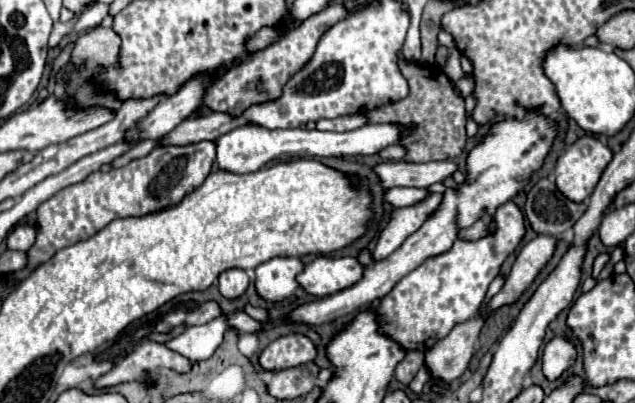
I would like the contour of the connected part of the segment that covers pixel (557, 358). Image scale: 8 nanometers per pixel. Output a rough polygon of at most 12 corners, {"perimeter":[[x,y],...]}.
{"perimeter":[[554,337],[542,355],[548,381],[560,379],[576,361],[566,337]]}

